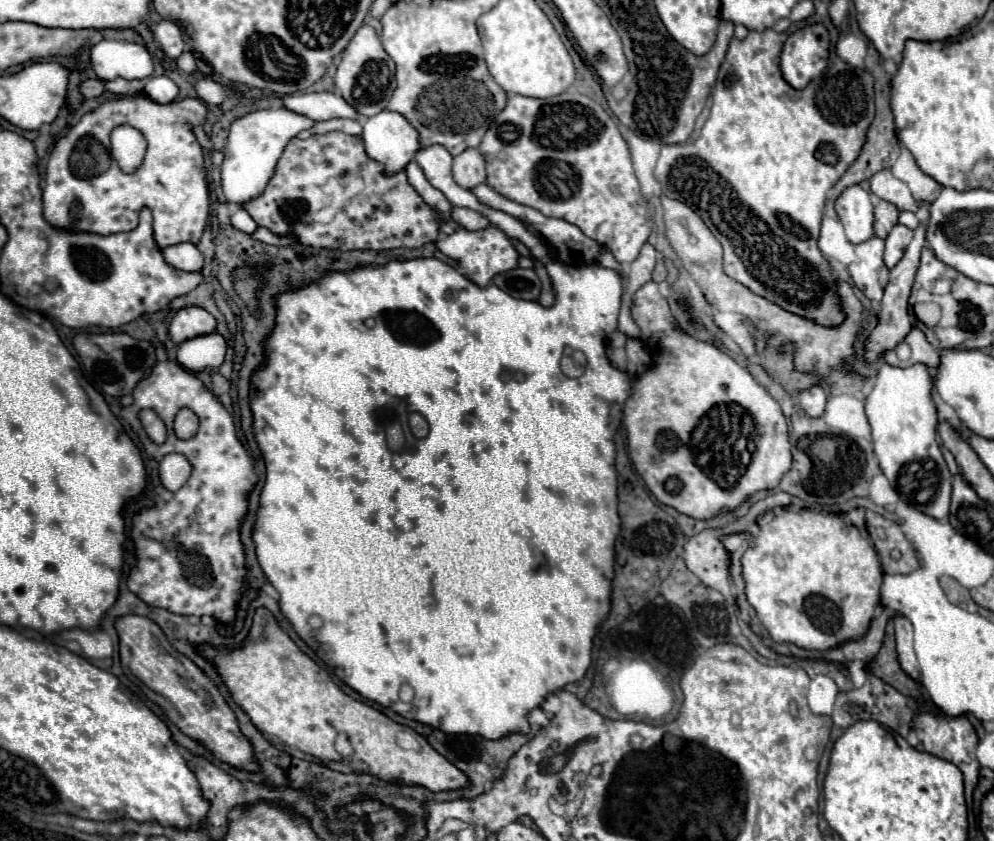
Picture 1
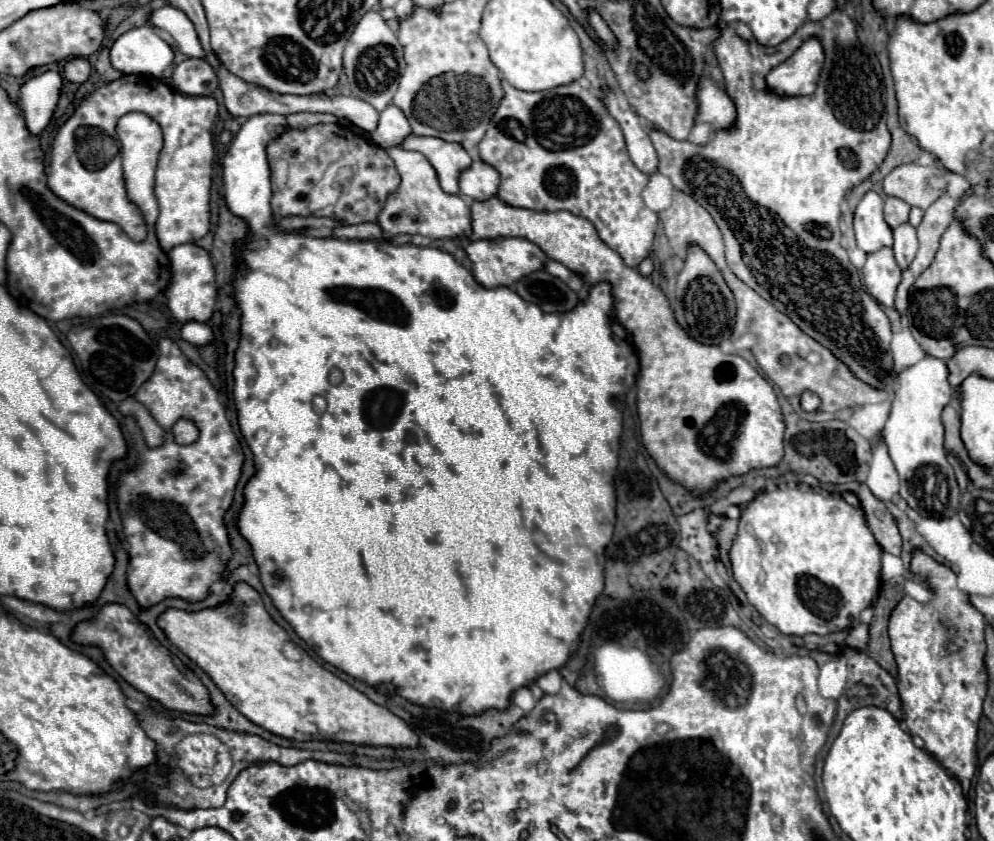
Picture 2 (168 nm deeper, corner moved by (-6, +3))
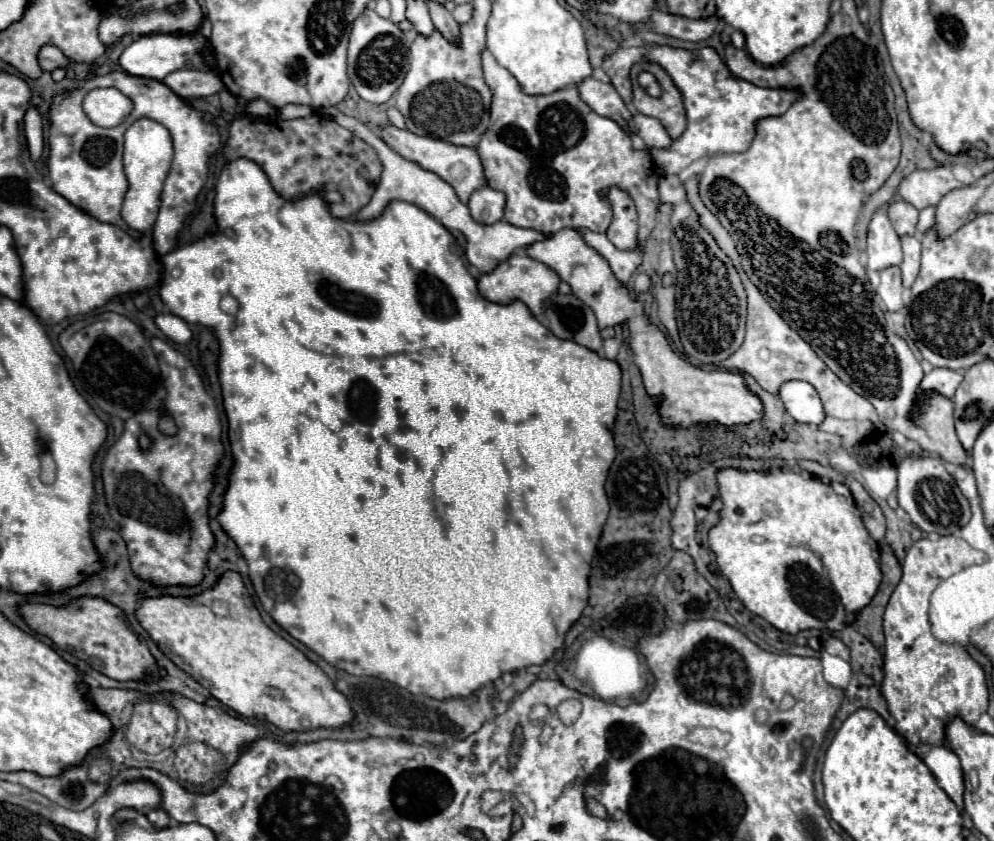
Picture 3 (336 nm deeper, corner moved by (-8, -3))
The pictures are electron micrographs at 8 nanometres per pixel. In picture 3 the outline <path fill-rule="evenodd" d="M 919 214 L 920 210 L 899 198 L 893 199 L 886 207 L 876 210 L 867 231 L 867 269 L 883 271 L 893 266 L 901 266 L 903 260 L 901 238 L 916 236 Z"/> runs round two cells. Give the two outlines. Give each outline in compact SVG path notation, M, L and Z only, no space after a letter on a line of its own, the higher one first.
M899 198L893 199L886 205L885 210L889 216L895 232L903 236L916 236L916 225L919 220L920 210Z
M885 207L878 208L867 231L867 269L883 271L901 266L902 260L901 238L895 232Z

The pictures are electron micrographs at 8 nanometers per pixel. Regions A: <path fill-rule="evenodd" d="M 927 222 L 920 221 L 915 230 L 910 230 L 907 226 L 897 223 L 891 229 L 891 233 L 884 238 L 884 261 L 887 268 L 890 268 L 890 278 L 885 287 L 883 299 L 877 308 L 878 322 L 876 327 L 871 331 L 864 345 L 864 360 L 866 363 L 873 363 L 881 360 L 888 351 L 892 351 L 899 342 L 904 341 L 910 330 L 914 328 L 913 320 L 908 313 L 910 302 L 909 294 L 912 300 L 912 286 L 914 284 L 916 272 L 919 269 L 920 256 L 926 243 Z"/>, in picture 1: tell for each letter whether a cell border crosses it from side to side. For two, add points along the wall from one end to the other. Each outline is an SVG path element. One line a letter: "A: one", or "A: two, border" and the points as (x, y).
A: two, border (914, 230), (900, 260), (890, 269)

